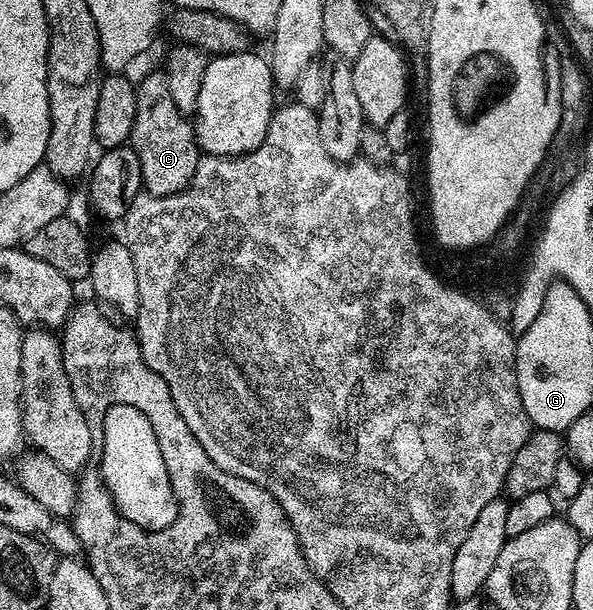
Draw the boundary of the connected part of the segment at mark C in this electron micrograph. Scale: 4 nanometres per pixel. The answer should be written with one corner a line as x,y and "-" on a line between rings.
167,71
152,72
138,80
136,97
138,114
134,114
130,147
138,154
138,162
142,162
143,191
151,196
178,194
191,184
202,155
196,143
193,121
182,110
178,110
178,106
174,106

